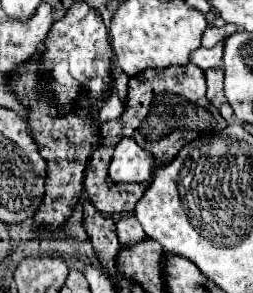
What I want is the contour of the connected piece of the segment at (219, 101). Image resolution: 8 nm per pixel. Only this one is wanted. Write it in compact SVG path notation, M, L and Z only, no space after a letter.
M209 68L205 70L205 78L207 78L207 98L209 102L221 112L221 116L231 122L233 120L233 110L223 94L223 70L221 68Z

